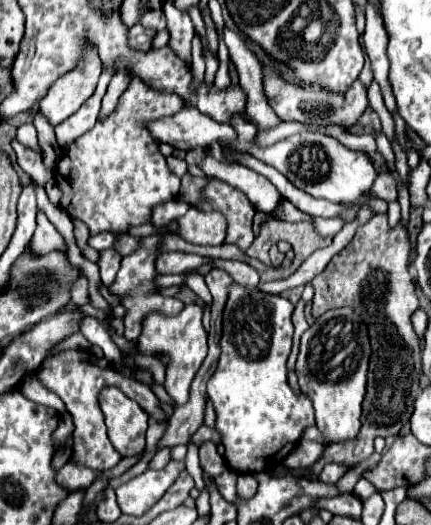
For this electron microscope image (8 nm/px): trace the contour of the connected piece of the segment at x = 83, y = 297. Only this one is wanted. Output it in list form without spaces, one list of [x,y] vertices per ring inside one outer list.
[[[80,278],[74,288],[72,288],[72,302],[76,302],[78,306],[88,304],[88,280]]]

